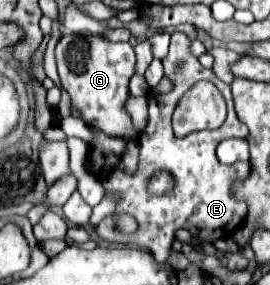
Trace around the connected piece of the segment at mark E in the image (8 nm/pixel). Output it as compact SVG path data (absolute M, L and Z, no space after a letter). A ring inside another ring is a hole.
M181 32L171 34L169 54L163 60L163 66L165 66L165 76L171 78L175 88L169 94L155 94L155 92L147 94L147 100L149 100L149 124L143 130L143 134L139 136L141 152L139 152L137 170L133 174L111 172L105 178L101 178L101 184L105 188L105 196L117 198L119 212L133 214L137 218L137 222L139 222L139 230L135 234L131 234L131 236L117 234L113 230L113 216L103 218L99 222L99 226L97 226L97 234L103 240L119 244L119 246L143 248L143 250L151 252L153 258L159 264L163 264L167 260L177 228L185 228L195 238L199 238L201 242L209 242L209 244L213 244L215 240L227 236L235 228L239 228L245 222L247 204L237 200L235 194L231 192L231 188L233 188L233 182L247 180L247 176L251 174L251 164L249 162L237 162L233 166L225 166L215 156L215 148L217 148L217 144L221 140L235 138L235 136L247 138L249 128L243 122L239 122L239 118L235 114L231 88L227 84L223 84L221 80L217 80L213 70L203 68L199 64L199 60L189 54L189 38L185 34L181 34ZM199 80L211 80L221 90L221 94L223 94L223 98L227 102L227 120L219 130L201 130L201 132L191 132L185 138L175 138L173 130L171 130L173 110L175 110L177 102L183 98L183 94L193 84L197 84ZM161 170L165 170L165 172L169 172L173 176L175 188L171 192L167 192L167 194L151 194L147 190L149 178L155 172L161 172Z

